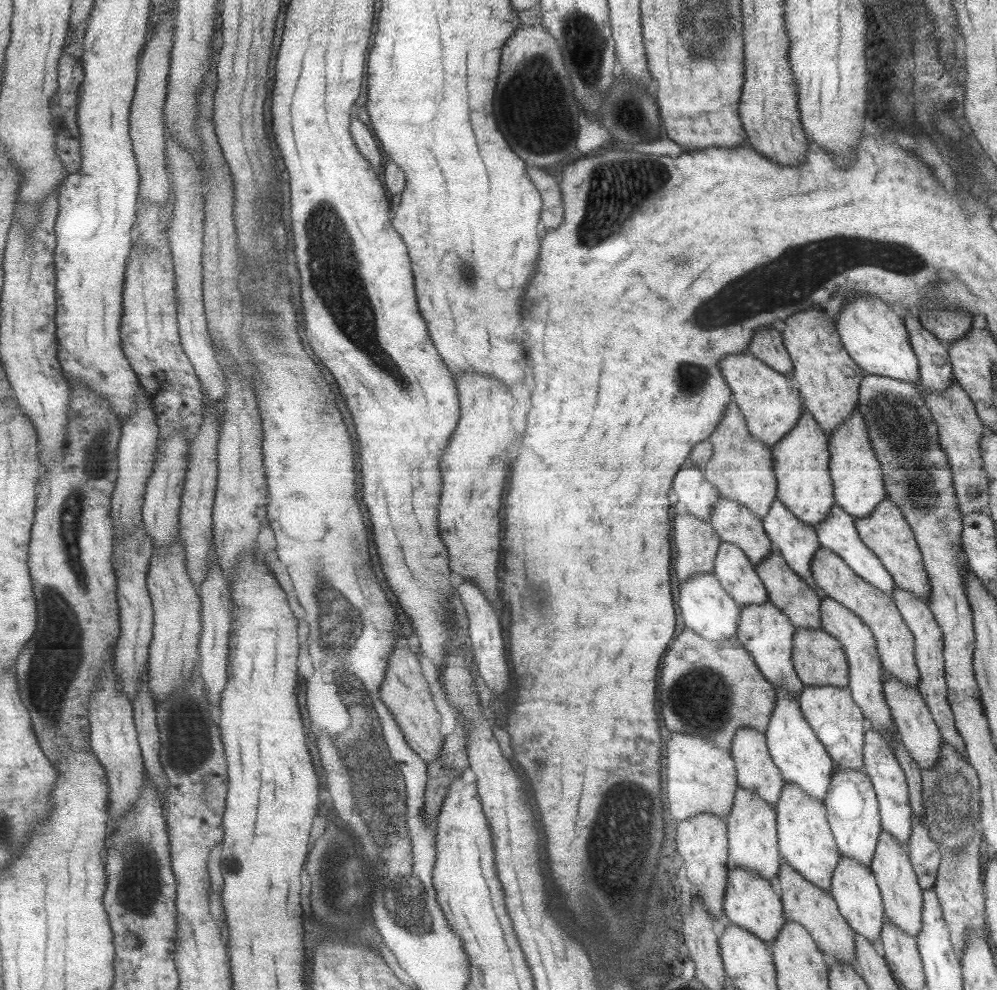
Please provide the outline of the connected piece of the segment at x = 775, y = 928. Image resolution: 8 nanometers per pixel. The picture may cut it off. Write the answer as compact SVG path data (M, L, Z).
M730 866L728 884L724 894L724 913L734 923L758 936L760 940L771 944L780 934L780 928L786 920L782 899L772 889L772 884L762 878L758 872Z

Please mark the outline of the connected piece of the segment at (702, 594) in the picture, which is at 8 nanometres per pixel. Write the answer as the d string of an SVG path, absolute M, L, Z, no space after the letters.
M713 573L700 574L680 584L679 596L678 606L680 606L686 627L691 628L706 640L712 640L712 642L736 637L741 605L722 588Z

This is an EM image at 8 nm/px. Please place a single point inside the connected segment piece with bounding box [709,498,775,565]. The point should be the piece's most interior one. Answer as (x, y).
(733, 522)

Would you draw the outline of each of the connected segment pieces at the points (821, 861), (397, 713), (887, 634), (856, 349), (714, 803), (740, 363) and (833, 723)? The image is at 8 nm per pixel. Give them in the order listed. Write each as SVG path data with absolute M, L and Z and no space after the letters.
M785 782L784 785L775 805L778 846L783 862L790 864L808 882L816 884L824 892L830 892L832 875L841 854L828 822L827 808L822 800L816 800L804 793L798 784Z
M400 636L398 643L397 650L390 659L387 680L382 686L382 696L386 704L390 705L396 719L400 721L400 727L404 729L412 748L428 762L436 762L442 757L447 742L442 734L442 714L434 700L432 684L424 676L421 656L412 652L406 637Z
M821 546L812 556L811 563L810 569L812 569L813 580L817 587L826 591L828 597L843 604L856 616L860 616L860 620L863 620L864 624L870 628L877 642L877 652L884 671L890 672L894 678L906 684L908 688L918 689L920 673L915 659L915 638L907 623L904 622L894 599L857 576L840 556L828 548Z
M856 294L854 300L848 300L841 312L835 318L835 324L844 345L844 350L852 357L852 360L866 374L874 374L876 376L888 376L888 378L903 380L904 382L916 382L920 378L920 365L918 365L918 357L912 348L912 343L908 338L908 329L904 324L904 318L895 312L891 306L888 306L884 300L880 300L878 296L866 296L866 294Z
M674 732L666 744L666 770L666 804L676 822L700 812L724 819L730 814L739 784L735 762L728 750L716 748L704 736Z
M749 352L726 356L720 360L720 371L732 391L733 401L745 416L750 434L756 436L756 440L764 442L771 449L796 426L802 412L802 399L793 378L776 372Z
M804 686L798 696L799 705L808 724L836 765L842 768L864 768L864 736L868 729L865 716L854 699L849 686Z

